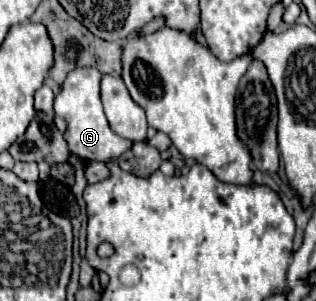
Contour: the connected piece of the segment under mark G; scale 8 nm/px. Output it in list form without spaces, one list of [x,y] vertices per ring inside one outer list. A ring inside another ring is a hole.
[[[76,68],[68,74],[60,94],[54,98],[54,112],[60,118],[64,118],[68,124],[64,132],[64,140],[68,142],[70,154],[82,160],[106,162],[110,158],[122,156],[128,148],[132,148],[130,140],[118,136],[108,126],[108,120],[104,116],[102,102],[100,102],[100,72],[96,72],[96,68]]]

